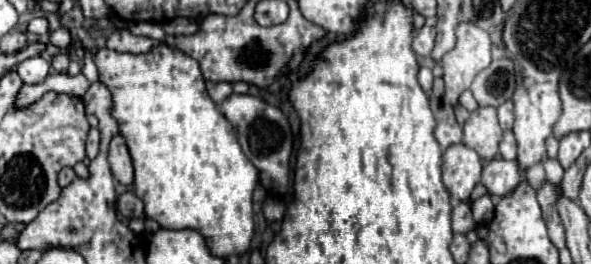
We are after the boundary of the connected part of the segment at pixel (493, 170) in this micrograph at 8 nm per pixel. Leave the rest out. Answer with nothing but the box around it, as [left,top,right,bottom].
[481,159,527,197]

